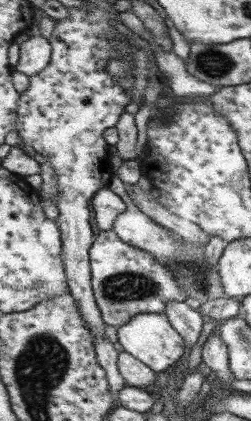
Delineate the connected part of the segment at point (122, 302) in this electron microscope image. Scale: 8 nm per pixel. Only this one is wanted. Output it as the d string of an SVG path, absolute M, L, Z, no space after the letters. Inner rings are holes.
M100 231L90 251L92 285L103 322L123 327L137 315L164 314L168 302L184 302L187 290L169 266L161 264L151 253L124 243L112 231Z

